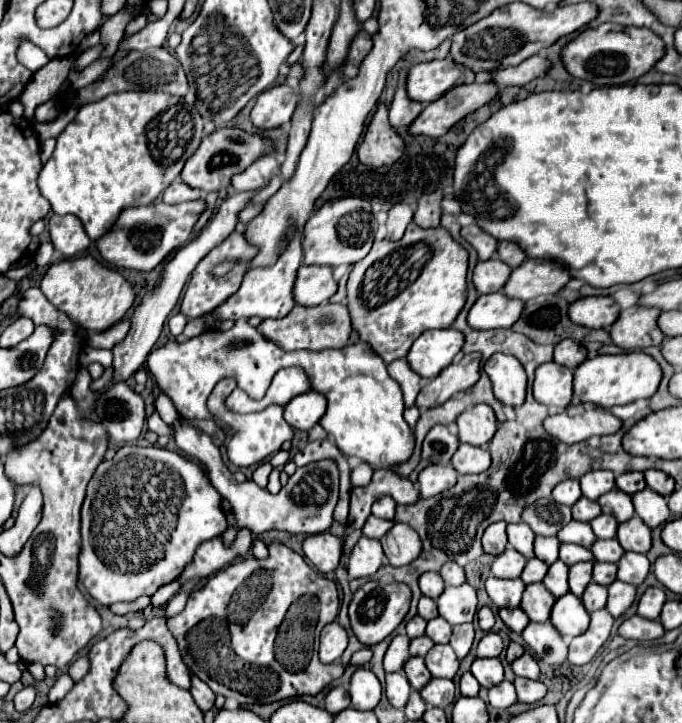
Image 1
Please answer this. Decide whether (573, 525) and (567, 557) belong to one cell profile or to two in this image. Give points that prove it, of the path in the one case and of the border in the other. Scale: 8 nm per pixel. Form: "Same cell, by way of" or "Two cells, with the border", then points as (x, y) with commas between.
Two cells, with the border (561, 543), (579, 544), (580, 546), (584, 546), (584, 548), (591, 549)

